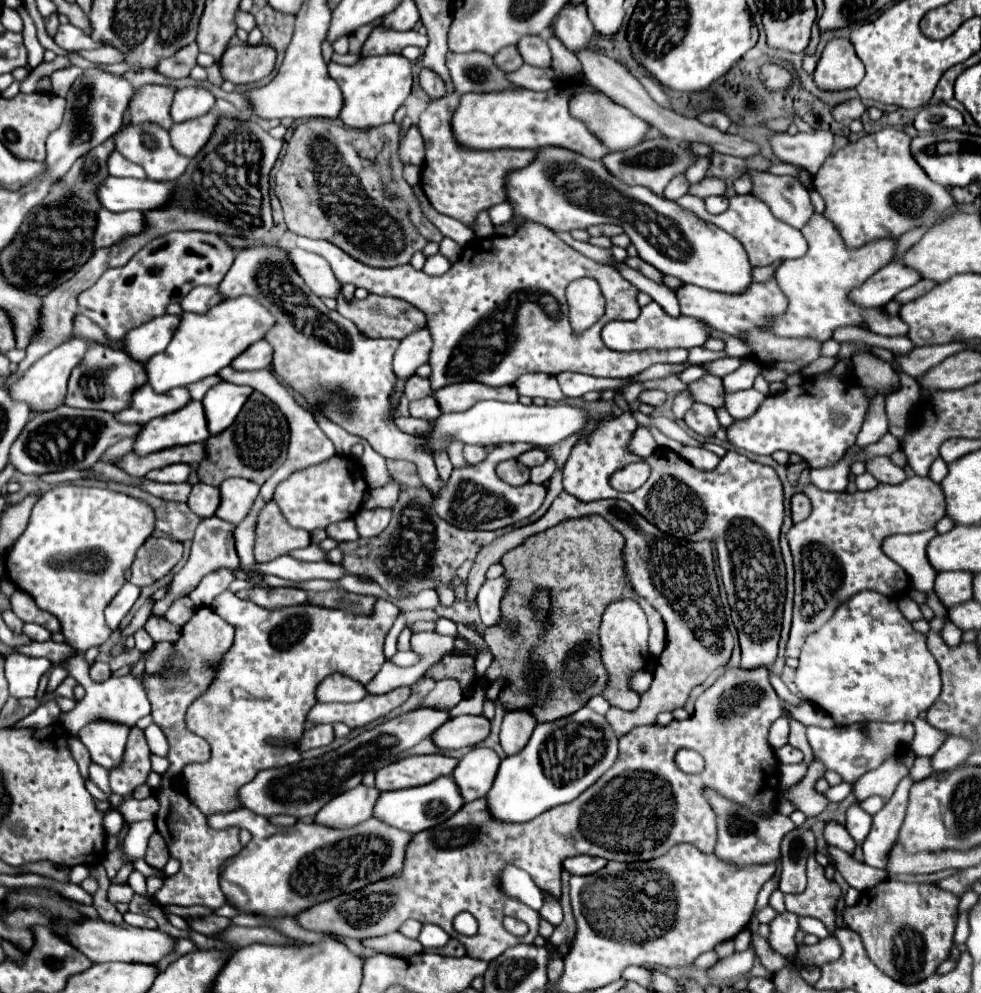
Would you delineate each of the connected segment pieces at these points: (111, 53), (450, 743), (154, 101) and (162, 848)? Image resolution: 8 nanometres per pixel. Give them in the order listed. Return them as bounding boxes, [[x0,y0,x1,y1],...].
[[76,46,122,64],[432,716,490,748],[130,84,174,130],[146,832,170,868]]

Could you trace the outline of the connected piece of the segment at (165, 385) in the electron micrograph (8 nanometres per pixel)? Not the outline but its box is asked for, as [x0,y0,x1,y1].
[144,296,276,392]

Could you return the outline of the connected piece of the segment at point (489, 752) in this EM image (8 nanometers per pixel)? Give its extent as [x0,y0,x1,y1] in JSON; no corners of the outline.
[454,746,500,802]

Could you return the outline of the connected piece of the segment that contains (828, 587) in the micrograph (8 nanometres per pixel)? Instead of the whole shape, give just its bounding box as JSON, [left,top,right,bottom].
[786,476,946,658]

